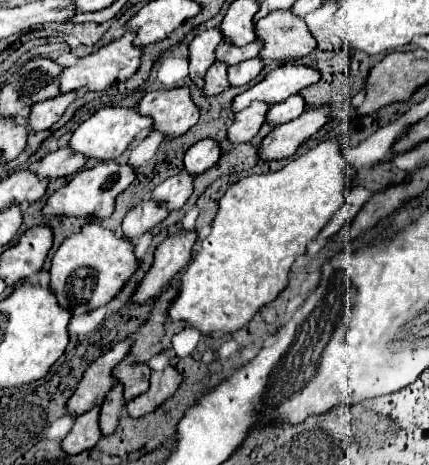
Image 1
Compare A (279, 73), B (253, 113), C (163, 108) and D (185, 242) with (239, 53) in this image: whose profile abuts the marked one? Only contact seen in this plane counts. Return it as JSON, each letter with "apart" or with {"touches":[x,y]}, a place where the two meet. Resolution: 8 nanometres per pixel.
{"A":"apart","B":"apart","C":"apart","D":"apart"}

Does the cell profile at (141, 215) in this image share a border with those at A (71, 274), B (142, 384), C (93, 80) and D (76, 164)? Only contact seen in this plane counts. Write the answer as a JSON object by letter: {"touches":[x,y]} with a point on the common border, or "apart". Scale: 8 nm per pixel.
{"A":{"touches":[126,237]},"B":"apart","C":"apart","D":"apart"}

